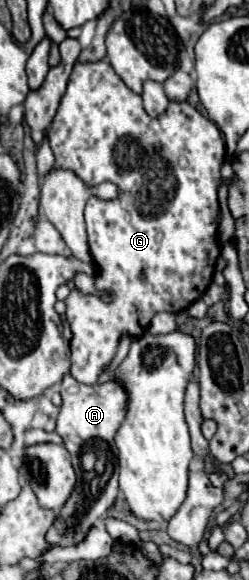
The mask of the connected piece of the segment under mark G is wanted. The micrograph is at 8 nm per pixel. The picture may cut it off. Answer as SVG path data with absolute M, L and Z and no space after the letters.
M97 61L75 63L49 131L49 145L55 155L55 169L73 171L87 187L113 181L121 189L119 199L113 201L101 201L91 195L85 207L87 241L93 261L101 271L95 277L97 289L113 291L113 301L105 303L99 295L85 297L77 289L65 299L65 315L73 331L71 375L85 385L95 385L103 367L115 357L123 335L137 337L145 333L157 311L183 311L209 287L215 261L221 255L217 189L221 187L225 141L219 127L189 105L189 101L171 101L161 117L149 117L141 105L141 97L119 79L107 61Z

